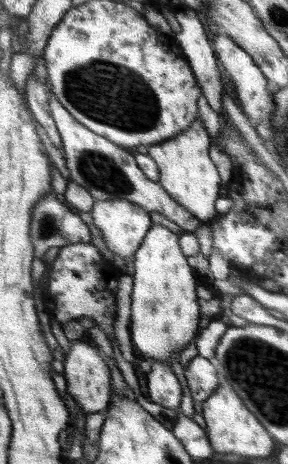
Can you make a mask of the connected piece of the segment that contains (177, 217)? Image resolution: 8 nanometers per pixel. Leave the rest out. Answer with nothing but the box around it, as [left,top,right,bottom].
[48,97,204,233]

